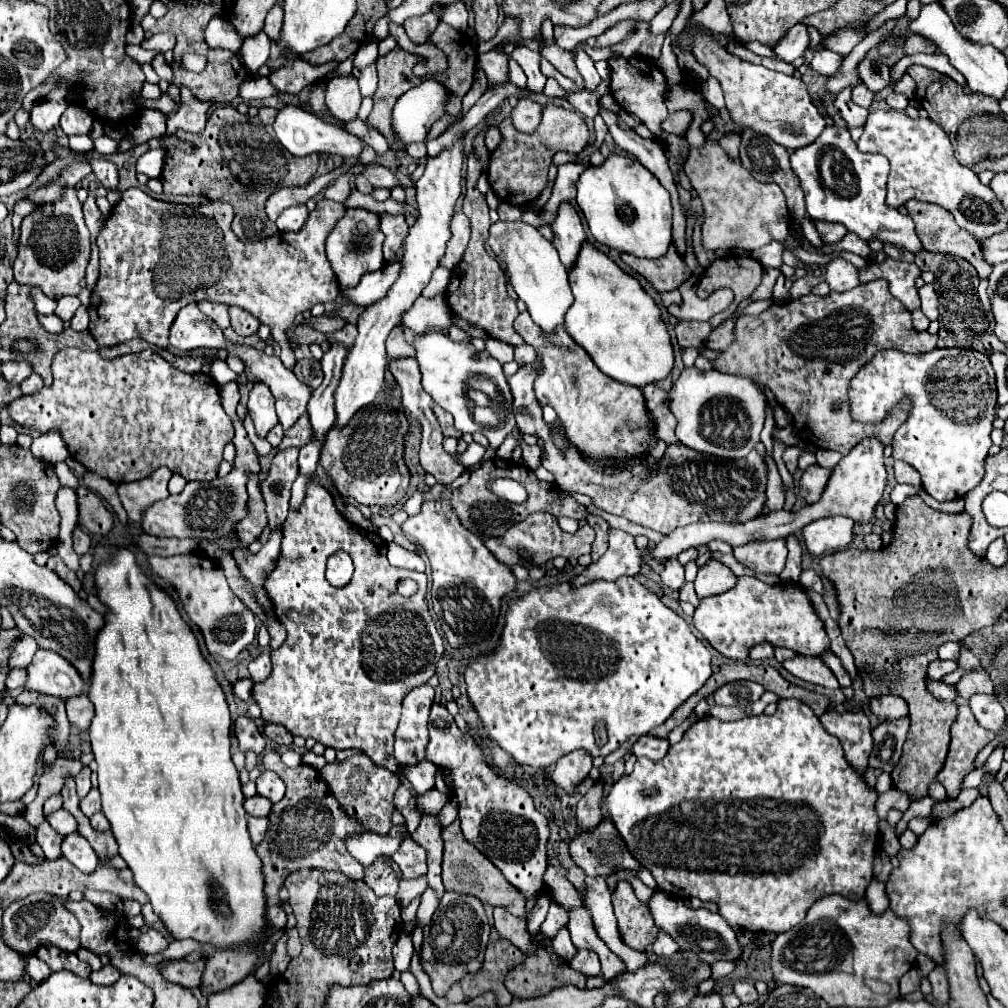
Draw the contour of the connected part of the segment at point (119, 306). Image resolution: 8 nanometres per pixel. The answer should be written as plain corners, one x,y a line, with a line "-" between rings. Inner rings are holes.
130,188
122,194
122,200
118,204
114,204
108,220
104,222
100,234
98,234
98,248
100,248
100,278
92,290
92,300
90,300
90,328
88,332
92,334
92,338
96,340
98,348
110,348
110,346
118,346
126,340
132,340
132,338
142,338
150,344
156,344
158,348
168,348
168,332
170,332
170,326
174,320
170,320
170,316
176,316
180,308
188,306
190,302
200,302
200,300
212,300
212,302
222,302
222,304
236,304
240,308
246,308
248,312
252,312
262,324
270,326
272,328
272,338
274,342
280,344
282,348
282,362
286,364
286,368
294,368
294,350
290,348
290,342
288,342
288,330
292,328
294,324
294,318
306,310
310,310
314,304
322,302
334,302
336,296
340,294
340,288
338,288
338,282
336,282
336,276
326,260
326,254
324,254
324,242
328,238
328,234
332,232
332,228
336,226
336,222
344,216
346,212
346,206
344,204
338,204
338,202
332,202
332,200
320,200
316,204
316,210
310,212
308,216
308,222
302,226
302,230
298,232
286,232
286,234
276,234
272,238
266,238
262,242
254,242
254,244
244,244
236,238
236,234
232,232
230,224
232,224
232,208
230,204
224,204
224,202
210,202
206,206
178,206
178,204
166,204
166,202
160,202
160,200
154,200
152,196
148,196
146,192
142,192
140,188

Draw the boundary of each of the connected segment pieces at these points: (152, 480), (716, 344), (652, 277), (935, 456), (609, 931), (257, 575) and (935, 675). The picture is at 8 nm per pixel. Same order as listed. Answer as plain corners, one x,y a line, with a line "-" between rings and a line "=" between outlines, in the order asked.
160,466
158,470
154,470
150,476
142,480
118,484
117,492
130,520
140,522
142,510
168,496
170,476
172,472
166,466
=
727,320
720,324
718,328
714,328
708,338
704,340
704,344
710,348
710,350
722,350
726,348
728,344
732,344
734,340
734,328
735,323
732,320
=
670,244
668,252
660,258
638,258
632,254
620,254
620,258
634,268
640,276
644,276
658,292
676,290
680,284
684,284
690,278
690,270
682,256
678,254
676,246
=
936,348
926,356
910,356
898,350
882,350
872,360
868,360
858,374
850,380
850,402
852,402
852,416
858,422
880,422
890,408
902,398
910,398
914,408
906,424
898,428
894,434
892,458
904,460
914,466
922,476
924,490
938,502
950,502
962,498
966,492
976,488
982,480
984,458
988,448
992,446
990,432
992,420
996,416
996,378
990,366
988,356
976,350
962,350
962,348
=
602,876
586,878
584,906
592,914
592,920
594,920
598,936
606,942
606,946
610,950
614,950
622,958
628,952
628,946
620,938
620,932
618,932
618,926
616,926
616,916
612,912
610,890
608,890
606,880
=
280,530
270,534
270,540
262,546
258,554
252,554
248,548
235,548
232,556
242,575
255,586
264,586
266,576
274,570
274,564
280,556
=
934,660
928,668
928,678
930,680
942,680
946,674
954,672
958,668
958,662
954,660

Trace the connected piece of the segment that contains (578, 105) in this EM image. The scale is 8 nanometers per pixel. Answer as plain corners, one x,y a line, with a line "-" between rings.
582,90
582,92
574,92
574,94
568,94
566,98
580,114
588,116
588,118
596,118
598,114
598,100
594,100
594,96
590,96
590,92

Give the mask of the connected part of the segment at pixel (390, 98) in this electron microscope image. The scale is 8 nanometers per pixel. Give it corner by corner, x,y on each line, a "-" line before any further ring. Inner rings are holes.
398,46
376,60
378,90
374,94
374,108
366,118
366,124
376,128
394,150
400,150
404,144
392,130
392,108
404,92
422,82
422,78
412,74
414,64
416,58

